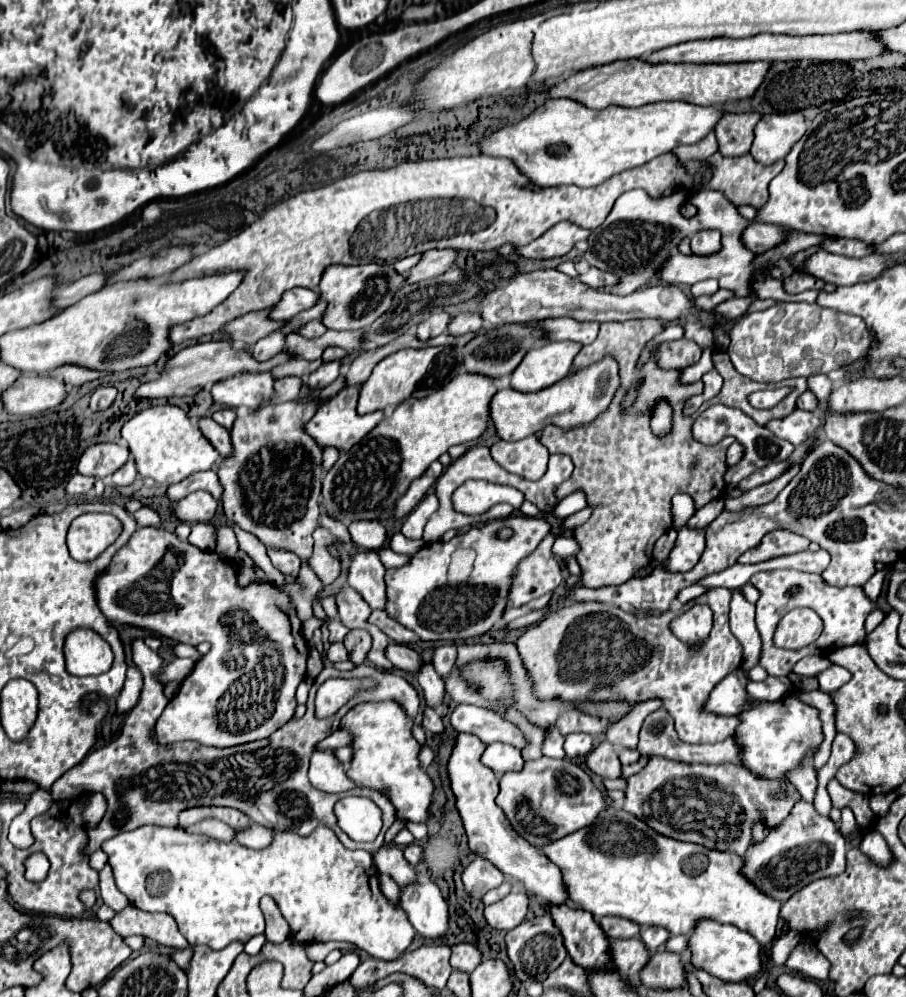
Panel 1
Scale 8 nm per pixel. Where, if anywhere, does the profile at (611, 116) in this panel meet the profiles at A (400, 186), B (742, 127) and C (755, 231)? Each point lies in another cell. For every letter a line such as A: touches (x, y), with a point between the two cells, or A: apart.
A: touches (568, 184)
B: touches (718, 121)
C: apart

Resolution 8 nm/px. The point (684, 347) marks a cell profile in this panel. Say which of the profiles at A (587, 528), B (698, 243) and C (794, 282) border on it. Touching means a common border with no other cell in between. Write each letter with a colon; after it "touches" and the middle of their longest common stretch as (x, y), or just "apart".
A: touches (664, 368)
B: apart
C: apart

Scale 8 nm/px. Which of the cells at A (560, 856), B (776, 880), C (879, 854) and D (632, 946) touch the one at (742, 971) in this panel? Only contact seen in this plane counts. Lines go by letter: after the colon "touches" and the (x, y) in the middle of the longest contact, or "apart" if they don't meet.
A: touches (730, 924)
B: apart
C: apart
D: apart

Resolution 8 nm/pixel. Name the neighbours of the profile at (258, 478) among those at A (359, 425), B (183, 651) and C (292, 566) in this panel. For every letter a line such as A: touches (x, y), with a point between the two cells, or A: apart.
A: touches (308, 433)
B: apart
C: touches (288, 550)

